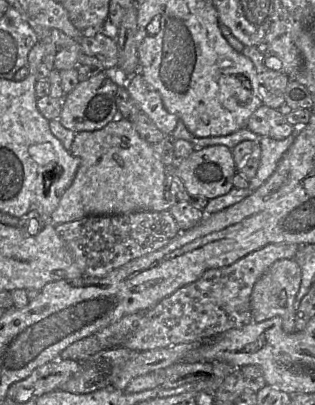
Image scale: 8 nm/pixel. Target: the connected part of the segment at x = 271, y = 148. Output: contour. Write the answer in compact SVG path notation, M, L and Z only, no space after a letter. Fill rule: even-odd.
M294 135L282 140L269 137L260 137L258 139L256 143L261 148L260 164L256 176L250 181L248 189L254 191L268 180L293 141Z

